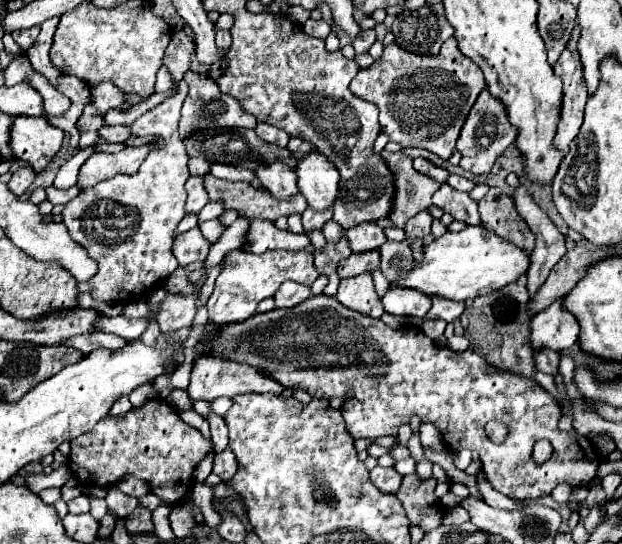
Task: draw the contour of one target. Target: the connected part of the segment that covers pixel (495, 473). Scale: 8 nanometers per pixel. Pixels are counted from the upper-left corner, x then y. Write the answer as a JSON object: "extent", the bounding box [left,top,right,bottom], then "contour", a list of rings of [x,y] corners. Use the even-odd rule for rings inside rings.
{"extent":[218,295,600,499],"contour":[[[316,295],[292,309],[274,309],[270,313],[254,315],[242,323],[226,325],[218,337],[218,357],[258,367],[284,387],[302,387],[312,397],[346,395],[350,389],[354,397],[344,401],[342,415],[350,435],[356,439],[376,439],[382,435],[396,437],[398,425],[406,423],[408,417],[418,415],[422,421],[434,423],[440,429],[450,451],[478,451],[486,479],[496,491],[510,499],[538,499],[550,495],[552,489],[560,483],[568,483],[570,487],[584,487],[596,477],[600,465],[600,457],[592,441],[578,435],[576,431],[562,433],[558,429],[562,409],[554,397],[536,381],[518,377],[510,371],[494,369],[492,365],[486,365],[486,361],[482,361],[482,357],[472,349],[458,353],[450,351],[448,347],[436,347],[420,327],[390,329],[382,321],[346,309],[338,303],[336,297]],[[492,419],[510,427],[506,441],[500,445],[492,443],[484,431],[484,425]],[[538,439],[548,439],[554,445],[552,457],[544,463],[536,463],[532,459],[532,447]]]}

